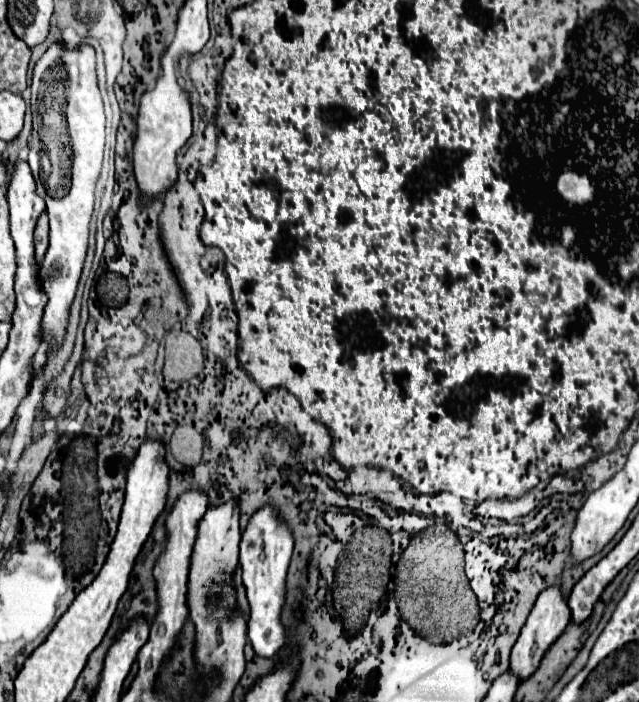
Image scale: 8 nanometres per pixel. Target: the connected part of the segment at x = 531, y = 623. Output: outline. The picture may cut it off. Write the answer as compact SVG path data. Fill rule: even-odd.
M547 588L545 592L541 592L541 596L537 598L535 608L529 614L529 618L521 630L521 636L511 652L511 668L509 670L517 676L519 682L533 676L533 672L539 668L539 662L543 660L545 652L553 646L553 640L557 640L557 636L561 636L561 632L563 632L563 628L567 628L569 620L571 620L571 612L569 612L565 598L561 596L561 590Z

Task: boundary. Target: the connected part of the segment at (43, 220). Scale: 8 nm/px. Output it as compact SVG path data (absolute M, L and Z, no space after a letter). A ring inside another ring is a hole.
M43 212L37 220L37 228L35 228L35 258L37 262L43 260L45 252L47 252L47 234L49 234L49 226L47 226L47 214Z

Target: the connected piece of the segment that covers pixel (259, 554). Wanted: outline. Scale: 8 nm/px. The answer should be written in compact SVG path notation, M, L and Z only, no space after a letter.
M265 506L253 514L243 532L239 544L239 564L243 568L243 584L247 588L247 600L251 606L249 614L249 642L255 654L273 658L285 646L285 626L281 624L281 612L285 604L285 578L287 566L293 552L293 536L289 528L277 518L271 506Z

